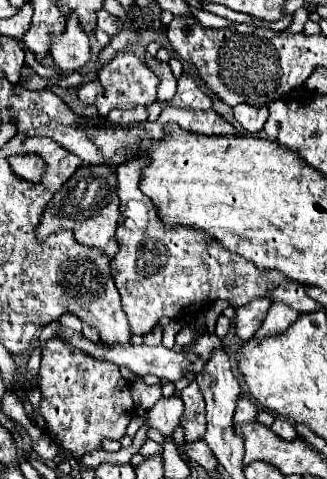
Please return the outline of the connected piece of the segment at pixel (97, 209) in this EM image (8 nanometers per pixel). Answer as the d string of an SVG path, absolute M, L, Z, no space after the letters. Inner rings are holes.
M104 164L80 166L78 172L70 176L70 180L54 194L54 200L46 206L46 212L42 214L42 220L34 230L34 236L44 240L46 236L58 230L70 230L80 244L100 248L112 260L118 252L118 242L114 238L118 216L120 210L116 196L116 174L112 172L112 168Z

